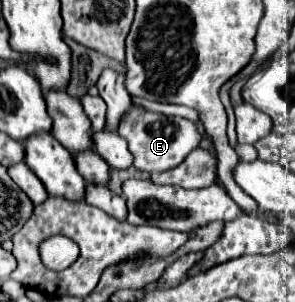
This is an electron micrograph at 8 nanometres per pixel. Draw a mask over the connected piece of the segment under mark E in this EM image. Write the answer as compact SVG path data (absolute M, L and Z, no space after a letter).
M131 106L127 116L121 122L119 136L123 136L129 142L129 150L133 154L133 166L143 170L143 172L165 172L177 166L179 162L185 160L185 156L195 150L201 144L201 132L195 122L187 118L173 118L173 116L163 116L155 112L147 112L143 108Z

